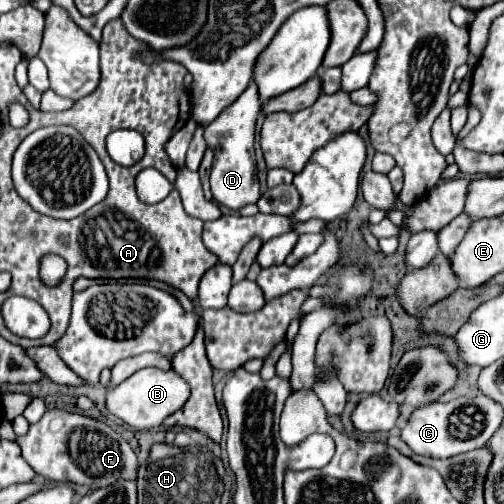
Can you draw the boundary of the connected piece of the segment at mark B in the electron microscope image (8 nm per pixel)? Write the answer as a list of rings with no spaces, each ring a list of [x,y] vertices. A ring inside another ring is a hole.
[[[143,368],[107,392],[107,408],[121,422],[139,430],[147,430],[159,426],[167,416],[177,412],[187,402],[187,398],[189,398],[189,384],[177,372]]]

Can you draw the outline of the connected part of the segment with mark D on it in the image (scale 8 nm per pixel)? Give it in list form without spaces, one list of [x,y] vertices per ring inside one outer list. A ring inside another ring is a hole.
[[[251,80],[247,90],[229,108],[225,108],[215,122],[205,126],[205,142],[215,152],[211,168],[211,192],[213,200],[225,208],[241,210],[243,206],[261,198],[259,180],[255,176],[255,126],[261,110],[263,106],[259,100],[259,90],[255,88],[255,80]]]

